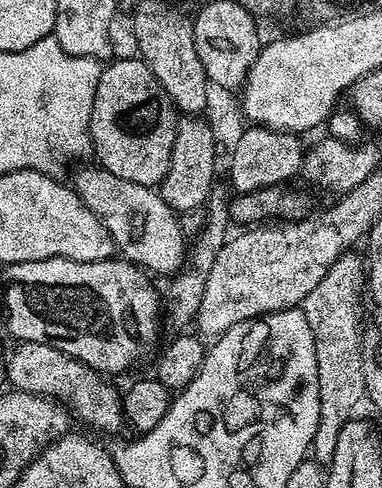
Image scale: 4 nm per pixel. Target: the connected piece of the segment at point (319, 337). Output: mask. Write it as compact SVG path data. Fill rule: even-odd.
M349 252L328 269L326 276L306 296L302 309L314 335L314 356L318 356L318 400L320 419L314 432L311 457L320 464L331 462L338 444L338 432L357 413L356 405L365 397L362 329L356 315L356 285L361 285L366 266L356 252Z

